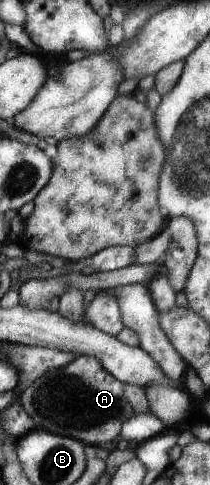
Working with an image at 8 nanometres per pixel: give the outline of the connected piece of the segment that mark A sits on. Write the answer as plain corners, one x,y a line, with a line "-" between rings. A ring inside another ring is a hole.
79,355
76,356
68,365
50,370
48,373
45,373
38,379
35,379
29,386
26,385
21,388
18,401
26,410
26,413
28,413
28,415
32,418
32,421
36,423
38,428
53,433
54,435
66,436
67,438
81,441
86,445
86,447
91,449
95,446
102,446
104,443
106,443
106,441
110,441
114,444
118,435
121,433
123,426
135,415
136,409
134,409
134,405
132,405
130,401
126,399
125,389
126,383
121,382
118,378
115,378
97,357
92,357
91,355

